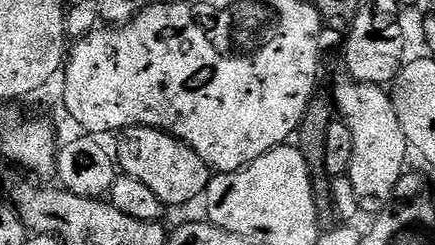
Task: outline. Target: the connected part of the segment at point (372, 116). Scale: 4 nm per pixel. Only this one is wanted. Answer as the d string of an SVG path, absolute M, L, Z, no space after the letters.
M350 80L336 84L333 106L349 132L353 132L353 160L346 177L353 184L357 204L364 215L378 216L395 199L397 184L408 169L409 147L405 128L397 120L397 108L393 108L390 93L384 87Z

